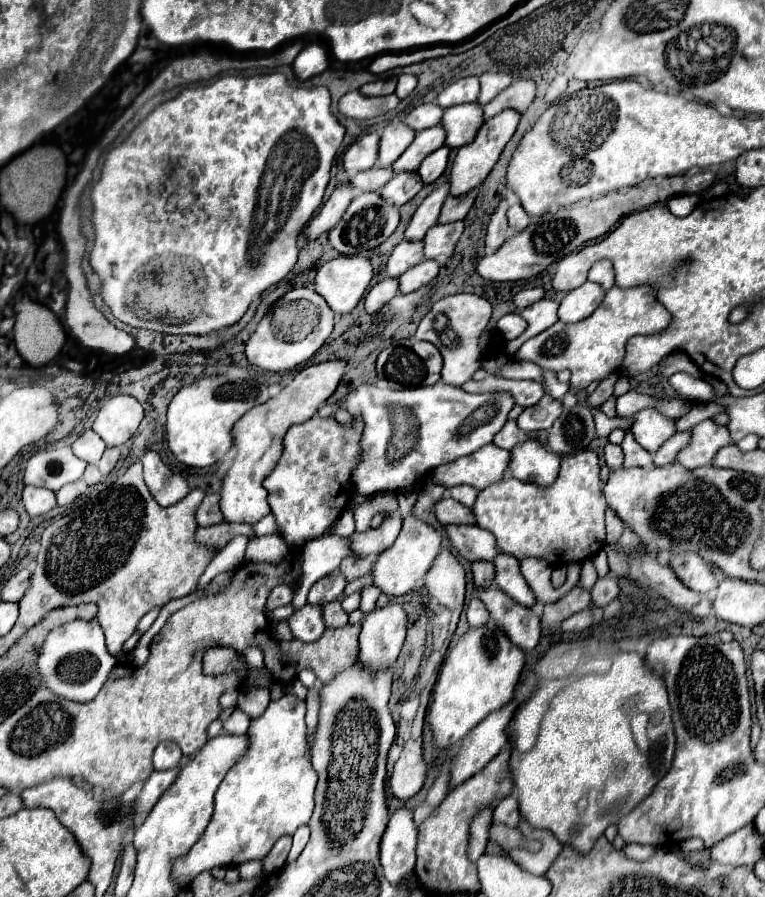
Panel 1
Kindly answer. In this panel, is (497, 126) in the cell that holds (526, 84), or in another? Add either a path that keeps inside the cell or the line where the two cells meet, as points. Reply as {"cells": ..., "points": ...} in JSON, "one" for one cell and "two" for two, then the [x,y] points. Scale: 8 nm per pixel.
{"cells":"two","points":[[485,121],[489,121],[492,117],[499,115],[505,110],[517,111],[517,114],[521,116]]}

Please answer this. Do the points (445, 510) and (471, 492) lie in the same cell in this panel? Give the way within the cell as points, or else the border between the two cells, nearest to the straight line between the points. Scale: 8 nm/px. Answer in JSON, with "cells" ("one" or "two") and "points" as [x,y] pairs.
{"cells":"two","points":[[448,494],[451,496],[451,498],[454,498],[456,501],[462,503],[462,505],[472,508]]}

